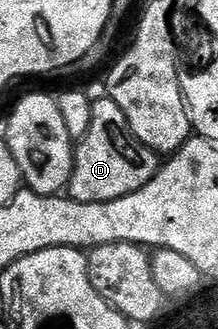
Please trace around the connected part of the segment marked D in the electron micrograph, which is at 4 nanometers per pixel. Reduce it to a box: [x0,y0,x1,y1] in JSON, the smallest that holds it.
[67,95,159,203]

